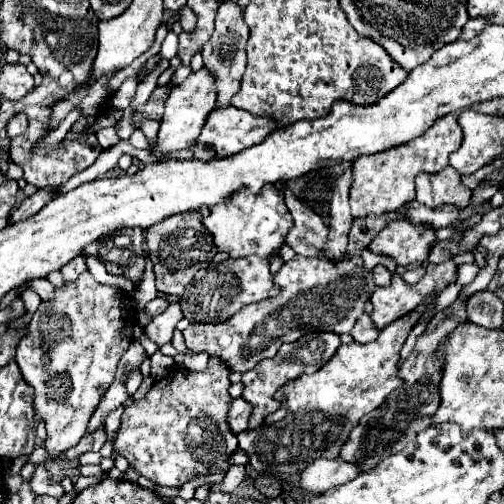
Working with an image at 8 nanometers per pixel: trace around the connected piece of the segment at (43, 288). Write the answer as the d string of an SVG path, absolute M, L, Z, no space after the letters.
M46 278L32 280L32 282L30 282L30 288L32 288L34 292L38 292L42 300L52 300L52 298L54 298L54 286L52 286Z

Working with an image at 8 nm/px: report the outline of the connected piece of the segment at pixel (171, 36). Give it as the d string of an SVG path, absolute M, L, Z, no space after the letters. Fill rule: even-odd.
M169 31L162 43L160 55L166 60L170 60L174 54L177 54L179 46L179 38L173 31Z

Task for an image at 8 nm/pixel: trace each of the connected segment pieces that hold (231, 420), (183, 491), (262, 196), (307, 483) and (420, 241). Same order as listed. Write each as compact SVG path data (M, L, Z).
M242 398L232 400L232 404L228 408L228 414L226 414L226 422L228 422L228 428L230 428L232 434L238 436L240 432L246 430L250 410L252 410L252 406L246 400L242 400Z
M225 473L200 475L189 480L179 488L177 497L188 501L194 497L196 489L205 483L220 482L225 477Z
M264 186L258 194L250 194L250 190L238 190L230 202L210 206L210 216L202 222L212 232L218 250L228 252L230 258L244 258L252 254L268 258L280 250L286 232L290 226L294 226L292 216L284 204L284 194L276 186Z
M318 458L318 462L312 462L302 472L300 488L314 496L314 494L322 494L334 486L346 484L348 480L354 480L358 474L360 474L358 466L344 462L342 458L336 458L336 460Z
M406 220L390 222L370 244L368 250L392 258L398 266L422 262L430 254L436 232L424 226L412 226Z

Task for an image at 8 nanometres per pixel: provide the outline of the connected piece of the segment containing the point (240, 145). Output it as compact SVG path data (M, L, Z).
M234 106L216 108L208 114L206 126L202 128L202 134L196 138L196 144L190 146L190 150L194 152L194 160L202 160L202 162L208 162L210 158L228 158L228 156L234 156L234 154L262 142L274 130L276 130L276 124L270 118L254 116L254 114L250 114L246 110L238 110Z

